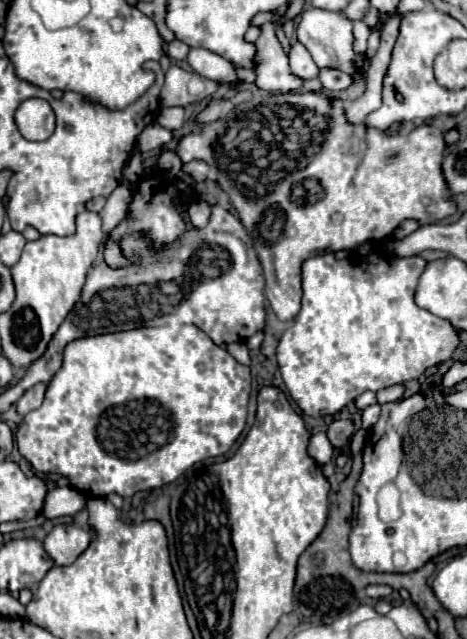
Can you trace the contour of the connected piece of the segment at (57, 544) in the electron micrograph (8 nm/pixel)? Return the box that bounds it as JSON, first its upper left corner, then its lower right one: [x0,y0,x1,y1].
[43,524,89,566]

